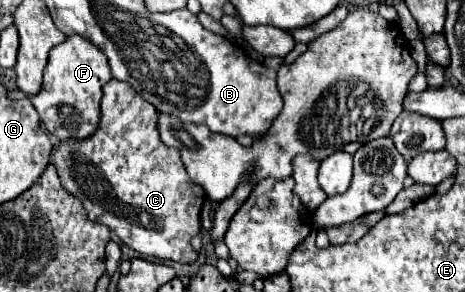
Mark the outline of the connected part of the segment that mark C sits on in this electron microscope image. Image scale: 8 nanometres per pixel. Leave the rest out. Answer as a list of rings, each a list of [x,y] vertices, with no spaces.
[[[108,81],[104,85],[102,97],[102,115],[98,129],[82,139],[68,139],[52,147],[50,163],[56,167],[62,187],[80,199],[88,219],[110,227],[110,231],[126,243],[130,249],[142,255],[154,255],[160,259],[174,259],[178,263],[192,263],[198,259],[198,253],[192,249],[190,239],[200,231],[200,209],[204,203],[202,187],[194,185],[184,169],[178,149],[166,147],[158,133],[158,111],[154,105],[138,97],[130,85],[124,81]]]

